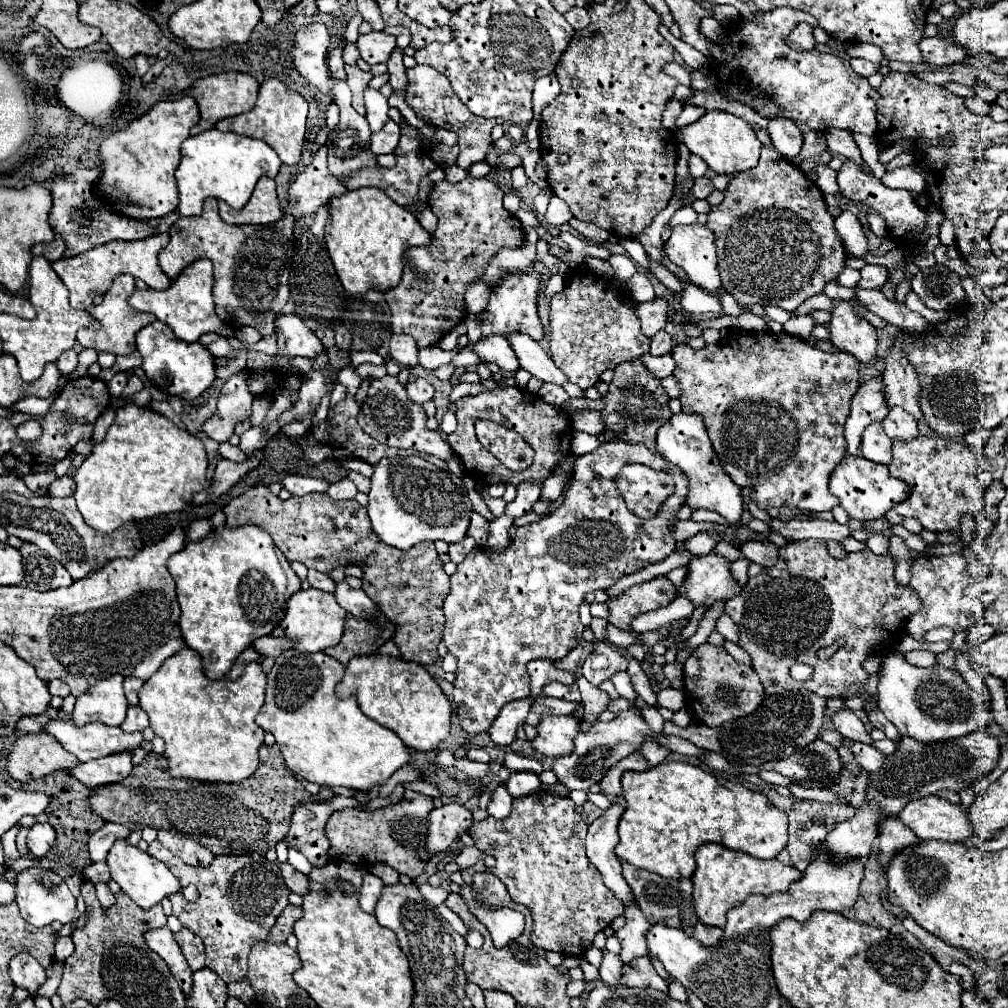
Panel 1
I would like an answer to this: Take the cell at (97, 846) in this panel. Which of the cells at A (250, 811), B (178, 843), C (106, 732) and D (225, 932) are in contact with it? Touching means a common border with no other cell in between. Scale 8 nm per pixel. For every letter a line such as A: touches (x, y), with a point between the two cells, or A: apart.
A: touches (119, 824)
B: apart
C: apart
D: apart

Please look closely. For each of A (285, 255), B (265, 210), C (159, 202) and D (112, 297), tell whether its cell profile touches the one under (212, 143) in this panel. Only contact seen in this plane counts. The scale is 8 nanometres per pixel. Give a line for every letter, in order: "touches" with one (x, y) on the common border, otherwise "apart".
A: touches (202, 207)
B: touches (249, 197)
C: touches (175, 171)
D: apart

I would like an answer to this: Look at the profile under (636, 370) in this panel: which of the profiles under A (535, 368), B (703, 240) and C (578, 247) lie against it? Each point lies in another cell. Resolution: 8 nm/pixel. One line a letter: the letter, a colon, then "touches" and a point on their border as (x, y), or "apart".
A: apart
B: apart
C: apart

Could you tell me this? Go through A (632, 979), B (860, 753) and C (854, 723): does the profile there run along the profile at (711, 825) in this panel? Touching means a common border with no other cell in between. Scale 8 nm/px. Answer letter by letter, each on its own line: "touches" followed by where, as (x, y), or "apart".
A: apart
B: apart
C: apart

